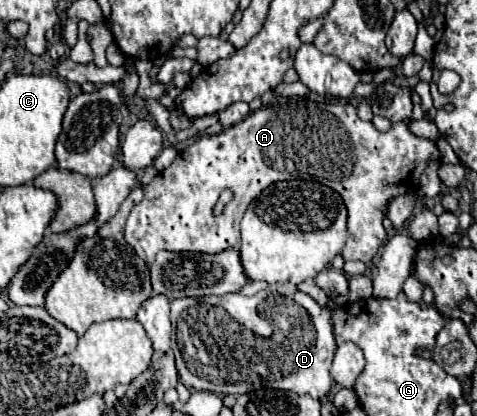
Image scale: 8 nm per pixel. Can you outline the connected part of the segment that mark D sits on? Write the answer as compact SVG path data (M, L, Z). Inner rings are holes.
M259 291L257 295L247 297L241 293L227 293L227 295L209 295L209 297L185 297L171 302L171 349L175 353L177 373L185 387L193 387L197 391L213 391L217 395L243 395L251 389L259 389L259 383L263 387L281 389L281 391L293 391L297 395L311 395L313 399L327 397L333 379L331 379L331 361L333 353L337 349L333 339L333 321L329 319L329 307L335 307L335 303L329 299L325 307L317 303L307 293L289 293L279 295L277 291ZM261 311L267 311L267 319L261 319L258 315Z

